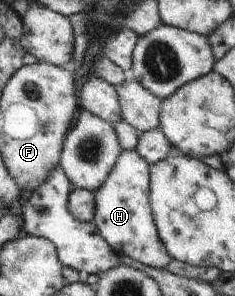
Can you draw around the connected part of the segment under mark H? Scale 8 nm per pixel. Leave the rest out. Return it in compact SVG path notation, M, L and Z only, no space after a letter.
M136 150L123 151L106 182L94 193L96 215L93 224L116 253L151 268L165 269L173 258L158 237L149 193L150 164Z

